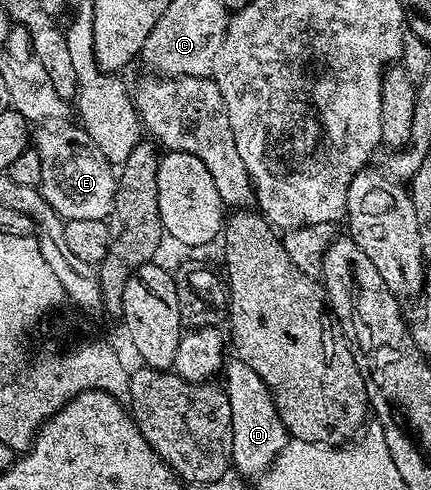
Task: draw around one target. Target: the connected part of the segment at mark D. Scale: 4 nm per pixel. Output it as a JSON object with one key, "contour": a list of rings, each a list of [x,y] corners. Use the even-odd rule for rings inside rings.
{"contour":[[[236,358],[230,359],[227,376],[229,384],[224,390],[229,395],[231,406],[231,426],[233,427],[233,462],[232,467],[238,473],[264,469],[280,456],[287,443],[287,433],[279,418],[279,410],[273,402],[273,391],[247,366],[247,362]]]}

